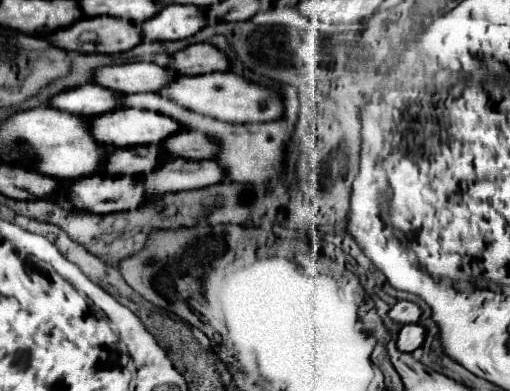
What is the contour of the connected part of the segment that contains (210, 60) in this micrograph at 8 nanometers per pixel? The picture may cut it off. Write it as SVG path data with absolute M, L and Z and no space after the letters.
M190 44L186 50L174 54L170 68L180 74L204 74L204 72L228 72L230 60L214 44Z

